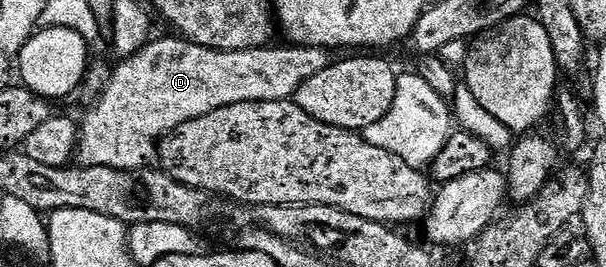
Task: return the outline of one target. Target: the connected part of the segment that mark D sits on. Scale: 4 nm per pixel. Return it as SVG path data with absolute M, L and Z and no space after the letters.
M186 38L175 40L152 39L139 52L122 61L123 65L114 69L106 83L103 97L95 104L95 109L84 118L79 128L77 160L80 165L109 166L121 170L146 168L157 160L159 142L177 126L190 120L213 114L221 106L233 106L237 102L277 102L289 100L303 82L325 70L333 63L333 56L326 48L250 48L236 52L218 52L200 44L193 44Z

